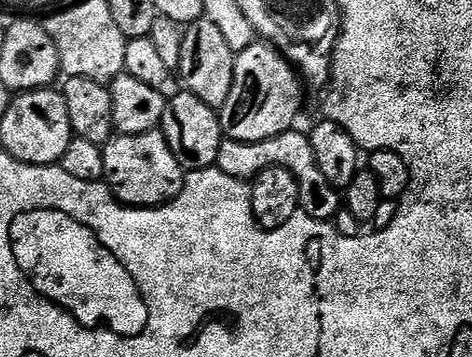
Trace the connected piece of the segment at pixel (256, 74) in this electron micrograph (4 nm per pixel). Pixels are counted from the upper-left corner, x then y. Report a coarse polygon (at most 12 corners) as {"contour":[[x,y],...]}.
{"contour":[[277,48],[239,52],[219,108],[225,136],[253,143],[297,126],[305,84]]}

